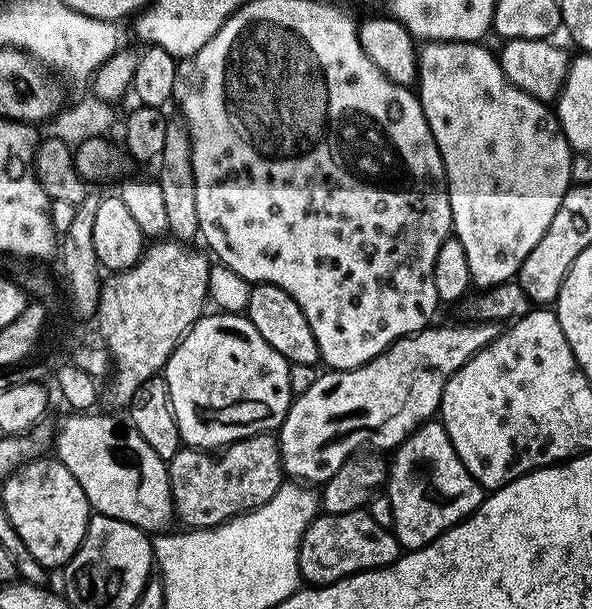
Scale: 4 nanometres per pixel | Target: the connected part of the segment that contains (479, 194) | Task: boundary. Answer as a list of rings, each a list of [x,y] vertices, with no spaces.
[[[430,41],[421,44],[418,49],[418,96],[422,111],[428,120],[428,126],[431,127],[432,134],[436,136],[436,145],[444,160],[444,176],[448,178],[448,198],[452,212],[452,233],[455,240],[460,241],[466,251],[469,278],[475,284],[477,281],[480,287],[491,287],[502,281],[513,280],[520,272],[520,264],[548,233],[550,223],[560,209],[562,199],[573,184],[570,163],[574,156],[574,150],[568,144],[568,140],[564,138],[555,112],[545,102],[534,99],[530,95],[526,95],[526,91],[511,85],[502,71],[497,54],[475,41]]]

